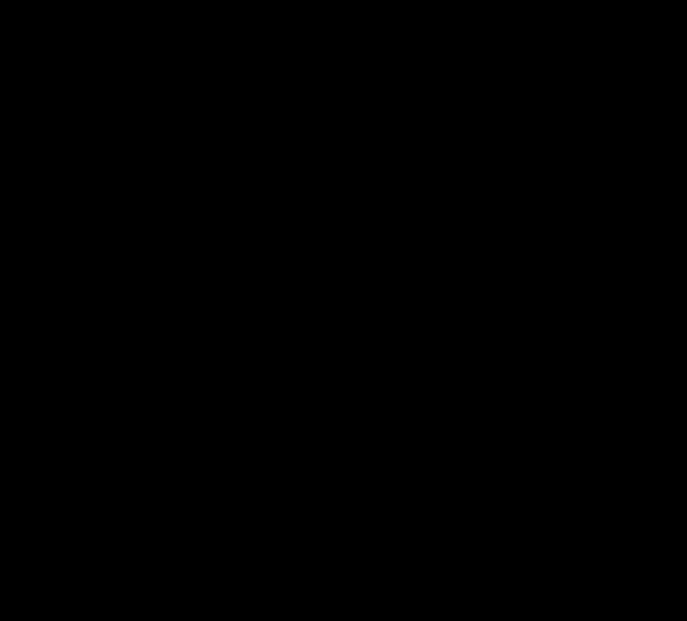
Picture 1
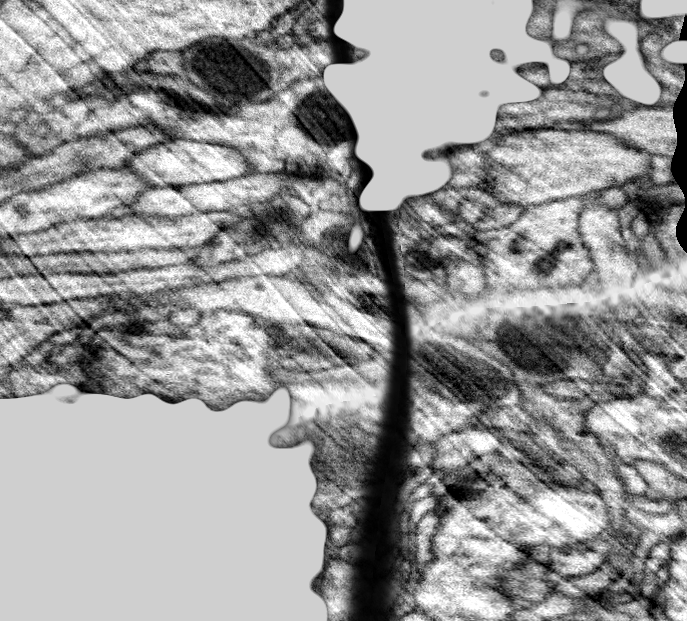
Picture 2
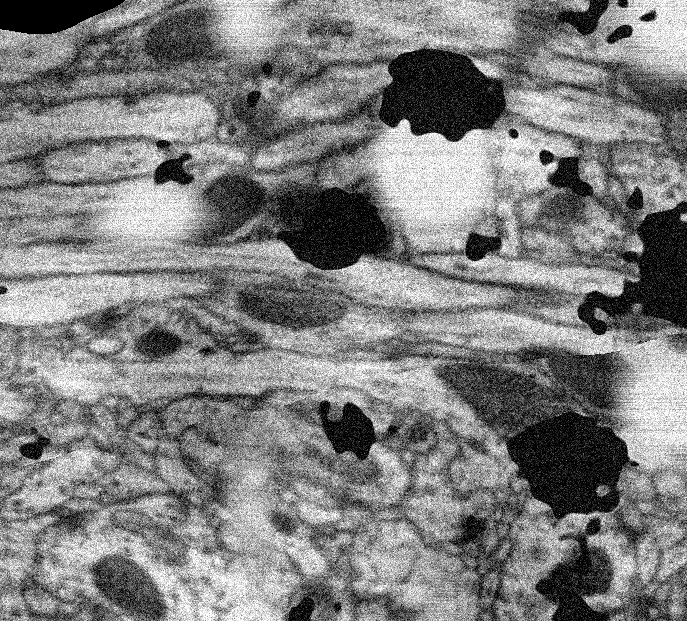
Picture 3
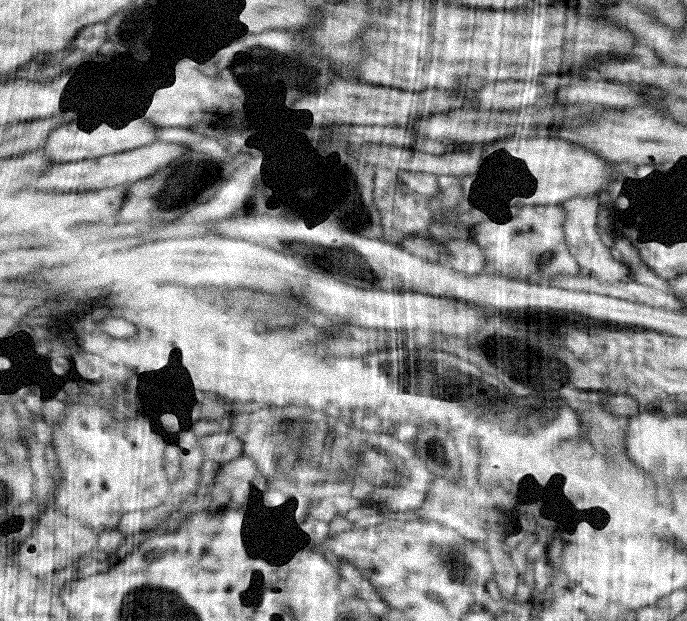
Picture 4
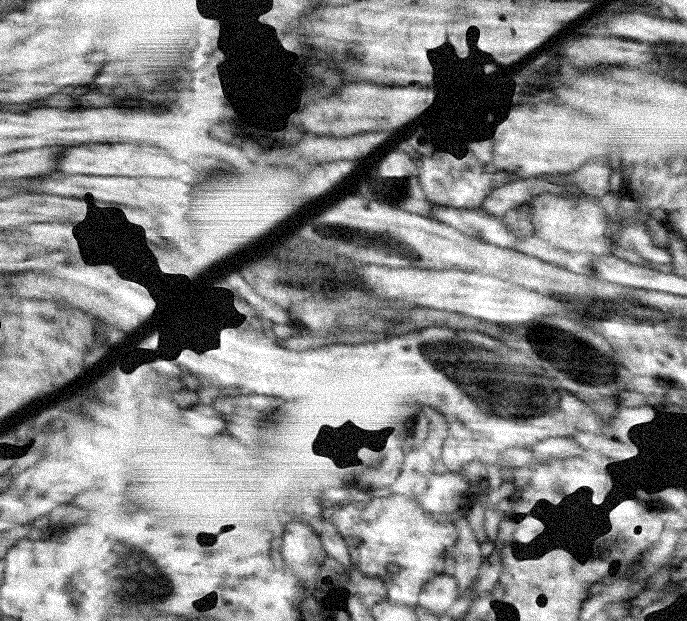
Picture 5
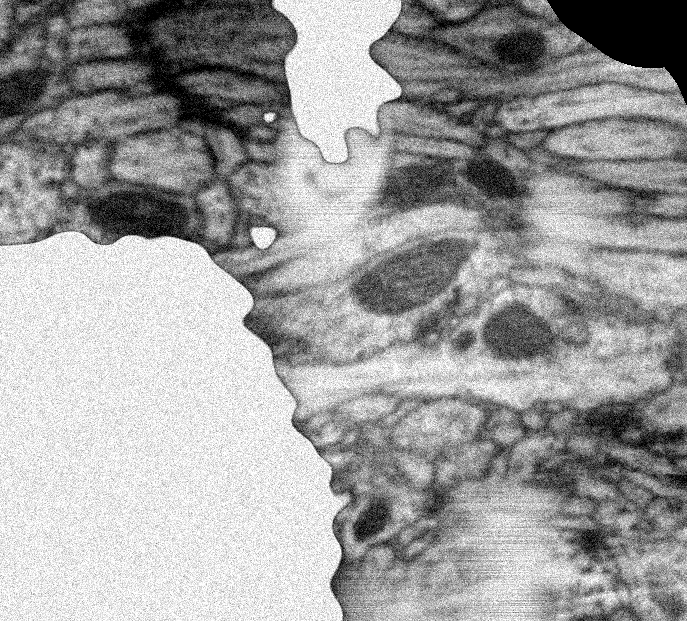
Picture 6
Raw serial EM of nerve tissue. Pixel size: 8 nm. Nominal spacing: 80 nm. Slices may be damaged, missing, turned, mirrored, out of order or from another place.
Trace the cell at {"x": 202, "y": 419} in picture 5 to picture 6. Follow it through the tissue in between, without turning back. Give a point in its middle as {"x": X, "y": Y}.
{"x": 504, "y": 427}

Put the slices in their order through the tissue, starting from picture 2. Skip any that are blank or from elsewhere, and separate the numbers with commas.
2, 4, 5, 3, 6

